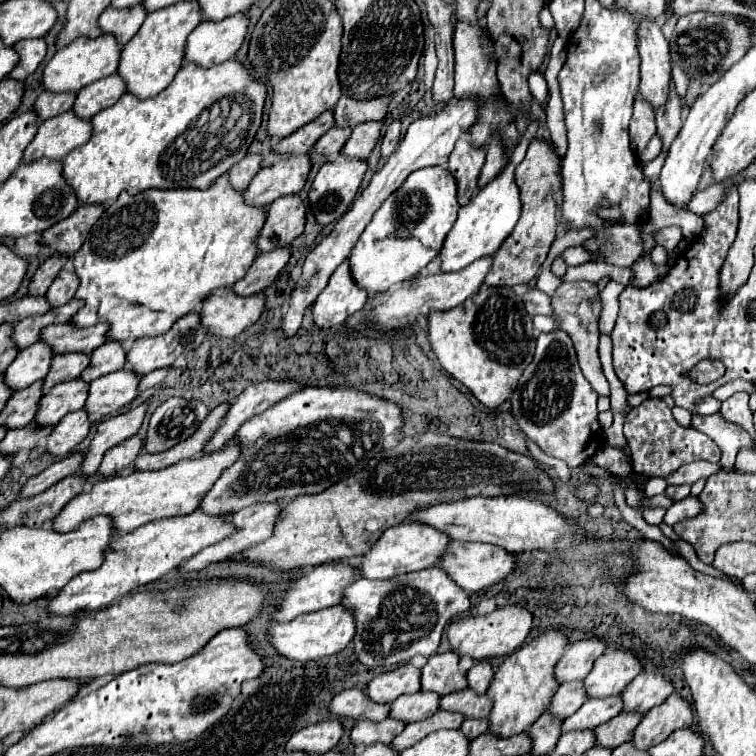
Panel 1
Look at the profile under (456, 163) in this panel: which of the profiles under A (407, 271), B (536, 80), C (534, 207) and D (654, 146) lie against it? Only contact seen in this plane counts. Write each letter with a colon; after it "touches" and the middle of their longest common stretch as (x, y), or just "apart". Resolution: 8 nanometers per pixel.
A: touches (456, 184)
B: apart
C: apart
D: apart

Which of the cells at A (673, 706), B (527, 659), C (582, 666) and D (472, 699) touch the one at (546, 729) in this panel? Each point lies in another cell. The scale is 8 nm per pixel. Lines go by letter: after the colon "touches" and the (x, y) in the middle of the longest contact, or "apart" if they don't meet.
A: apart
B: touches (535, 720)
C: apart
D: apart

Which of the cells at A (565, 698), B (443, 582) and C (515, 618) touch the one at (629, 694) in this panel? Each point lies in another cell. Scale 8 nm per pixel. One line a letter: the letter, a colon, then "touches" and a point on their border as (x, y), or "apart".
A: apart
B: apart
C: apart

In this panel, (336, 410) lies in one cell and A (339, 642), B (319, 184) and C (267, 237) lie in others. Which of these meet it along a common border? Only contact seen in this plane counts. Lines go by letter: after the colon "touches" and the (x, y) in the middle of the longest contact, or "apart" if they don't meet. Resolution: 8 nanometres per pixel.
A: apart
B: apart
C: apart

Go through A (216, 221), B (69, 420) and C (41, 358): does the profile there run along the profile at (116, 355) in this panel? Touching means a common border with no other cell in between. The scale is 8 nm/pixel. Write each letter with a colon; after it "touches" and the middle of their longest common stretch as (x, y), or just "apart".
A: touches (117, 340)
B: apart
C: apart

